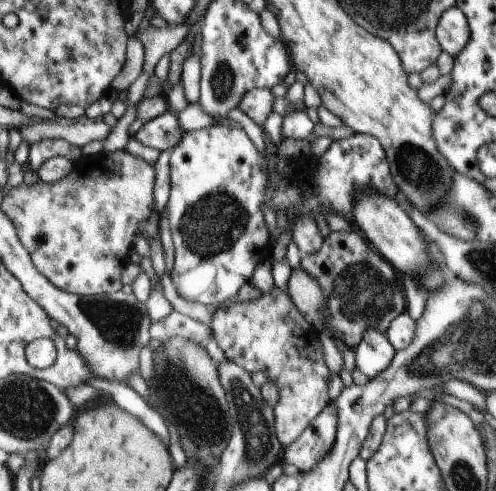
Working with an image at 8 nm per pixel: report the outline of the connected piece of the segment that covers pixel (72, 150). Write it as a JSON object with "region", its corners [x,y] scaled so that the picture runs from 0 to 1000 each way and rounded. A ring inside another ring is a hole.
{"region":[[[87,285],[60,297],[60,318],[56,324],[60,344],[79,350],[79,342],[87,340],[91,330],[97,330],[109,320],[129,320],[151,334],[151,330],[159,328],[169,316],[159,297],[147,297],[147,293],[139,293],[135,285]]]}

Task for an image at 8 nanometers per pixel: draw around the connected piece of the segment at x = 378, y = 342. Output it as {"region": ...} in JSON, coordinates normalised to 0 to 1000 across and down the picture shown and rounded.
{"region":[[[744,670],[712,709],[716,752],[742,772],[760,768],[790,737],[796,713],[784,703],[774,678]]]}

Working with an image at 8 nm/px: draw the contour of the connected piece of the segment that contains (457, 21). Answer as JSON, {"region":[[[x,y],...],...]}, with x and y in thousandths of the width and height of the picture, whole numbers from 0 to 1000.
{"region":[[[917,14],[897,20],[883,39],[877,75],[887,102],[911,118],[938,96],[946,84],[946,57],[933,29]]]}

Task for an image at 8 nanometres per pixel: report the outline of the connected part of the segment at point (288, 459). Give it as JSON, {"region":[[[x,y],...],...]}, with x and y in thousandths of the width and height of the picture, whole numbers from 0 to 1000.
{"region":[[[667,817],[661,833],[647,835],[623,874],[589,908],[575,912],[573,943],[599,949],[607,967],[623,967],[669,921],[677,898],[677,868],[679,835],[675,819]]]}

